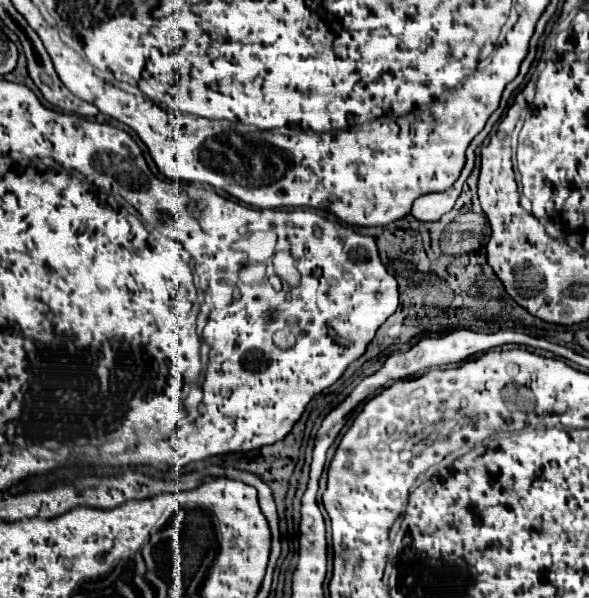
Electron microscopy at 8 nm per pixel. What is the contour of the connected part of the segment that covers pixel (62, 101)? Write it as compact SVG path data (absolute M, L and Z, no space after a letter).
M42 60L42 64L38 64L38 90L52 106L60 108L62 112L70 112L70 114L78 114L78 116L96 116L98 114L98 108L94 104L84 102L78 96L74 96L58 80L52 60Z

